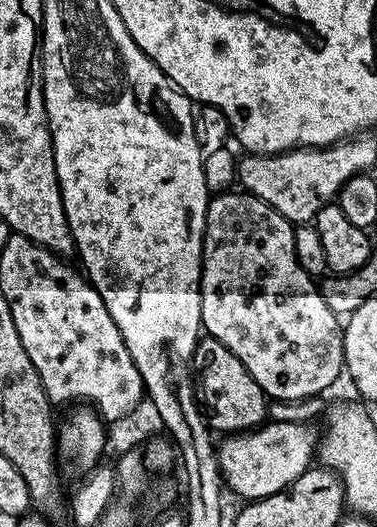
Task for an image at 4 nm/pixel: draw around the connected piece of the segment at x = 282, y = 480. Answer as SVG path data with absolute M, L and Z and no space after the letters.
M297 421L262 423L256 429L226 436L216 450L217 468L222 482L233 493L249 501L259 501L267 495L283 491L299 475L311 468L315 459L315 433Z

